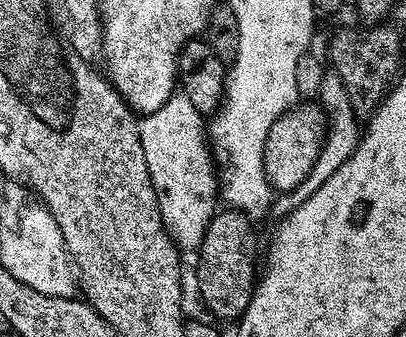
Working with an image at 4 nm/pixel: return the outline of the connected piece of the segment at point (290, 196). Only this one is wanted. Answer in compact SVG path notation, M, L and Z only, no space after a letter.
M326 69L322 77L322 86L317 95L319 102L323 105L328 116L327 134L324 144L319 153L317 161L314 163L310 173L306 179L297 185L293 190L285 192L275 198L273 202L273 212L277 212L277 216L283 217L292 210L295 210L298 204L306 201L320 188L334 172L341 167L342 164L352 156L354 149L357 147L361 138L360 124L356 119L356 113L352 105L353 98L348 92L341 75L336 70Z

